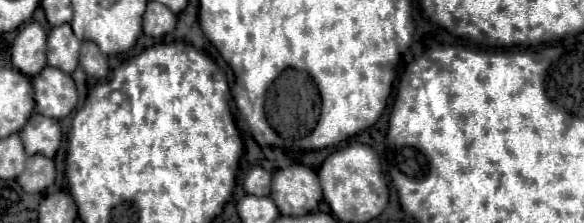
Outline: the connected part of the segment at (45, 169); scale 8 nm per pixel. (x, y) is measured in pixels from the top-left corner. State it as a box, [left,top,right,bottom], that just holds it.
[18,156,56,194]

